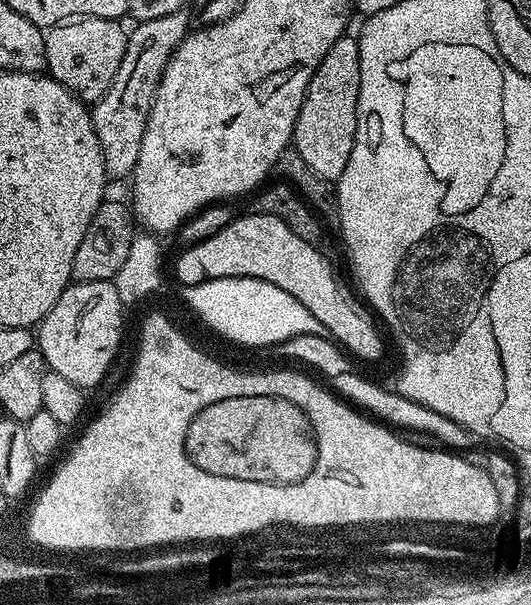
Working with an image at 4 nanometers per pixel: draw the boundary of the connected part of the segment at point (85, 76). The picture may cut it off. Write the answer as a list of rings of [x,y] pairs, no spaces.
[[[77,17],[71,21],[56,24],[44,31],[46,49],[46,71],[62,86],[70,89],[85,105],[95,105],[110,89],[118,65],[126,53],[128,31],[118,19],[102,17]]]

